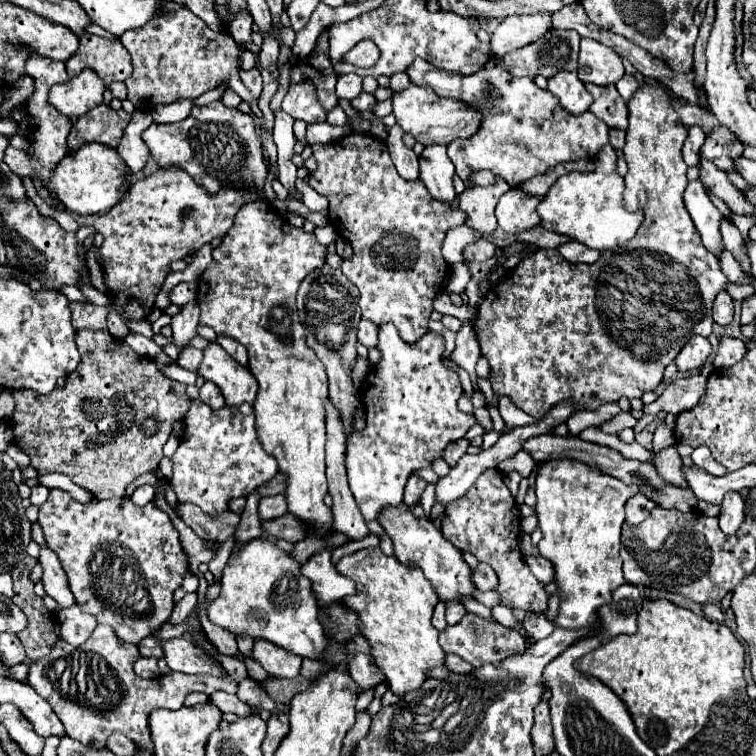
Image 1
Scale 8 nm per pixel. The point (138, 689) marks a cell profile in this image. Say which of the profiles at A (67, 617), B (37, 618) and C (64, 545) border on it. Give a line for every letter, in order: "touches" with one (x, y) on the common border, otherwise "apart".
A: touches (83, 642)
B: touches (46, 655)
C: touches (117, 635)

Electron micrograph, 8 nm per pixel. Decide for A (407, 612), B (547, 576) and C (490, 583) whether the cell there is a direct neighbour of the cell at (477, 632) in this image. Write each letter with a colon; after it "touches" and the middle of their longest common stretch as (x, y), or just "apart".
A: touches (439, 643)
B: apart
C: apart

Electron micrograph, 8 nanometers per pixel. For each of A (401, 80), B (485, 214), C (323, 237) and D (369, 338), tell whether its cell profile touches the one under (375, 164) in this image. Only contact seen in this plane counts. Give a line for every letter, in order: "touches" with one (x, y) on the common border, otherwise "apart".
A: apart
B: touches (465, 215)
C: touches (334, 229)
D: touches (370, 321)

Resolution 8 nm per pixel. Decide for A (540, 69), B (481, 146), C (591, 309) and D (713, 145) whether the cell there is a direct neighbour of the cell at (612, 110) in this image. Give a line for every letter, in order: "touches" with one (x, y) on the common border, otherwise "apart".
A: apart
B: touches (599, 118)
C: touches (627, 116)
D: apart

